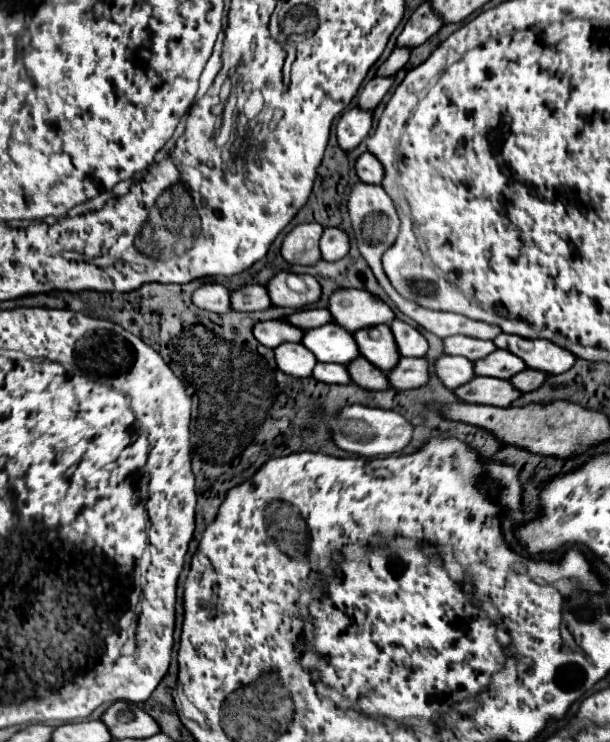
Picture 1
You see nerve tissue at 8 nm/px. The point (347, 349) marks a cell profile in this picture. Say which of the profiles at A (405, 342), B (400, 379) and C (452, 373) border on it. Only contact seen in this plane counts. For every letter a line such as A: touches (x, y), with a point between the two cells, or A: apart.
A: apart
B: apart
C: apart

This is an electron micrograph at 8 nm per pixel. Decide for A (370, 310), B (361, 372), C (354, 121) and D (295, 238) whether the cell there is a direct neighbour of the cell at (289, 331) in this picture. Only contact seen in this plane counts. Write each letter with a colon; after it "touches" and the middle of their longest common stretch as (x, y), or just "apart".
A: apart
B: apart
C: apart
D: apart

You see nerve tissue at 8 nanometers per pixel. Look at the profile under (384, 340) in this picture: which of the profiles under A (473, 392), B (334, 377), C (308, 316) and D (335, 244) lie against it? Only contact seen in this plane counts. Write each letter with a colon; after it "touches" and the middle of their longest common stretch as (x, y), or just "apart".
A: apart
B: apart
C: apart
D: apart

